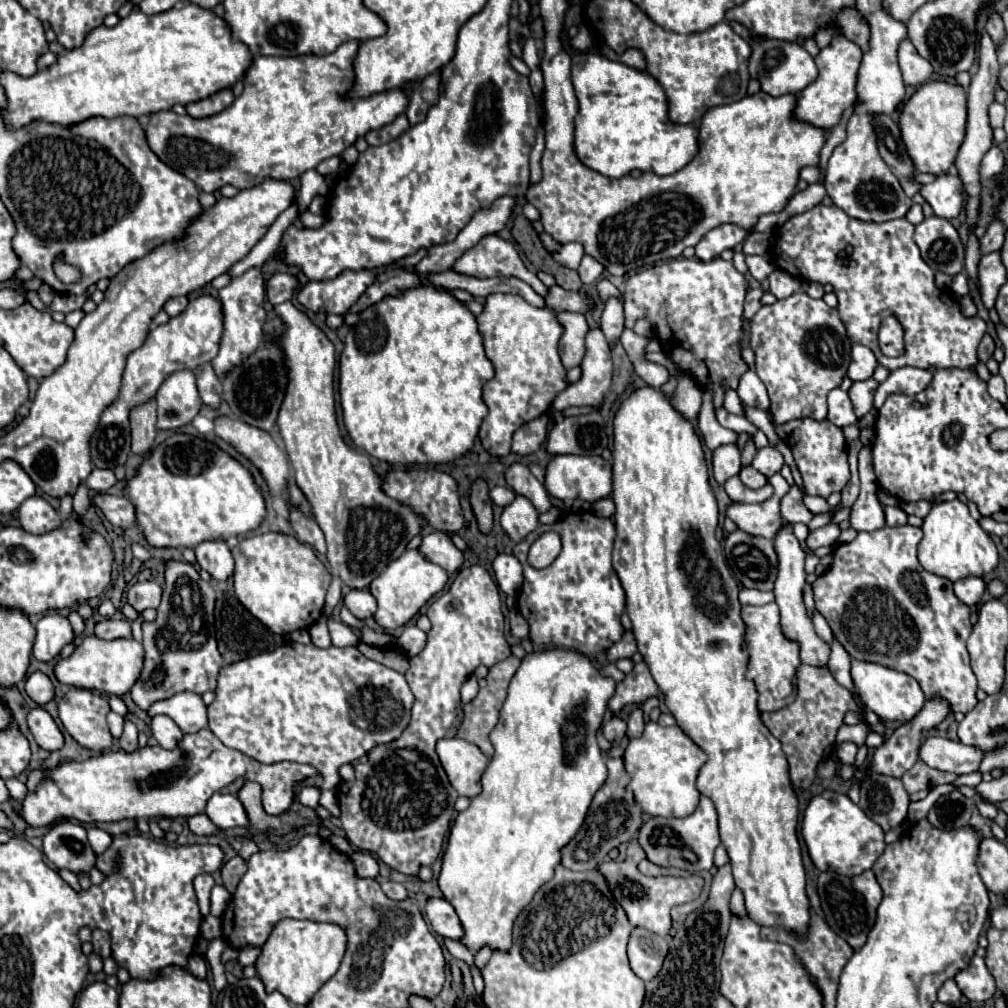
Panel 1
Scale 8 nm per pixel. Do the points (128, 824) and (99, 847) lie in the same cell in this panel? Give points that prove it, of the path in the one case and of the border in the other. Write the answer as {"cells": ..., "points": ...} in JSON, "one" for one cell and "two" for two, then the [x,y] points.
{"cells":"two","points":[[94,825],[95,827],[99,827],[100,829],[107,831],[111,836],[113,836]]}

